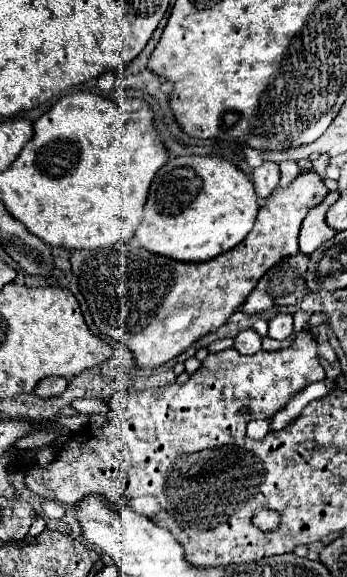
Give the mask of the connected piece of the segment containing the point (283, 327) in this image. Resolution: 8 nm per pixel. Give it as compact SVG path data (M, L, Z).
M275 315L269 321L269 337L271 339L287 339L293 335L293 317L291 315Z

